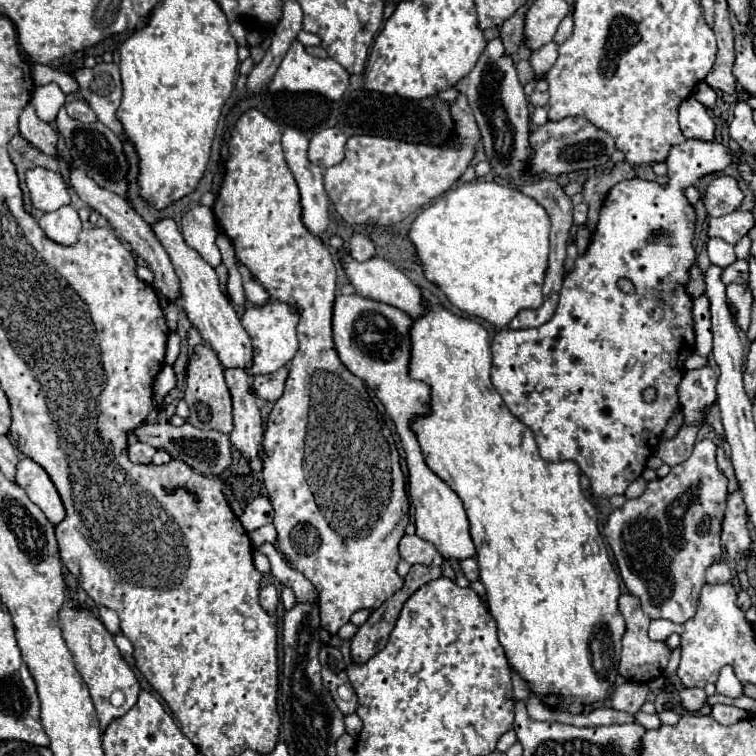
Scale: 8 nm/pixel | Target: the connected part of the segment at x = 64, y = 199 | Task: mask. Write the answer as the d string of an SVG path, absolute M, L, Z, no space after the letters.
M45 168L27 170L27 188L31 192L31 200L35 208L43 212L53 212L71 202L69 190L63 178Z

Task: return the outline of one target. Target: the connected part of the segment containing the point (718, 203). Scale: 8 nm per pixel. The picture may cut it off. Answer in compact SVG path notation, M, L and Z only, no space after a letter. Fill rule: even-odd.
M715 176L703 194L703 204L709 216L725 216L739 210L745 194L739 188L739 180L731 176Z

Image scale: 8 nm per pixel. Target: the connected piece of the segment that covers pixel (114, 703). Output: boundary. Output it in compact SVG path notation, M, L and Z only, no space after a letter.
M67 602L61 608L59 622L61 622L61 630L63 630L63 640L75 660L75 668L91 692L91 698L93 698L93 704L97 710L97 718L99 718L99 728L101 728L101 732L105 732L107 724L111 724L111 720L117 720L119 716L123 716L123 712L129 712L135 706L135 700L139 698L141 686L135 676L135 670L123 660L123 656L119 654L119 648L113 642L113 636L105 630L105 626L99 622L99 618L95 618L89 610L81 610L73 602Z

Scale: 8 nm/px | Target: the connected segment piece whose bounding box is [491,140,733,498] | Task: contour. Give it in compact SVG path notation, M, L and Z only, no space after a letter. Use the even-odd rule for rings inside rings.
M685 140L683 144L677 144L675 148L671 148L669 156L667 156L667 178L669 182L665 186L657 184L657 182L645 182L645 180L623 180L619 184L615 184L611 188L611 192L607 194L603 208L601 208L601 218L593 236L593 242L589 244L587 252L583 256L577 258L575 268L571 274L565 276L563 280L563 288L559 294L559 304L557 310L553 314L553 318L539 326L539 328L527 328L527 330L501 330L491 344L491 352L493 352L493 368L491 368L491 380L495 390L501 394L503 402L507 404L509 412L519 418L527 428L531 428L531 432L535 434L535 442L539 446L539 452L543 456L543 460L547 462L561 462L561 460L575 460L581 468L583 474L589 476L591 480L591 490L597 496L603 498L611 498L615 494L623 494L627 490L627 486L637 480L643 470L645 470L645 462L647 458L655 452L657 444L659 444L659 436L667 424L667 420L675 414L679 402L677 402L677 384L683 378L683 362L687 360L687 356L693 352L693 344L695 344L695 336L693 336L693 318L691 318L691 298L685 292L685 282L687 282L687 272L693 266L695 260L695 252L691 248L691 238L693 238L693 230L695 230L695 210L691 208L691 204L687 202L687 198L683 196L683 190L687 186L693 186L701 176L705 174L713 174L713 172L721 172L729 166L729 162L733 160L733 156L729 154L729 150L717 142L717 140ZM657 230L667 230L669 236L667 238L655 238L653 234ZM619 278L627 278L635 284L637 294L623 294L617 288L617 280ZM653 386L657 390L657 398L655 404L647 404L641 398L641 392Z

